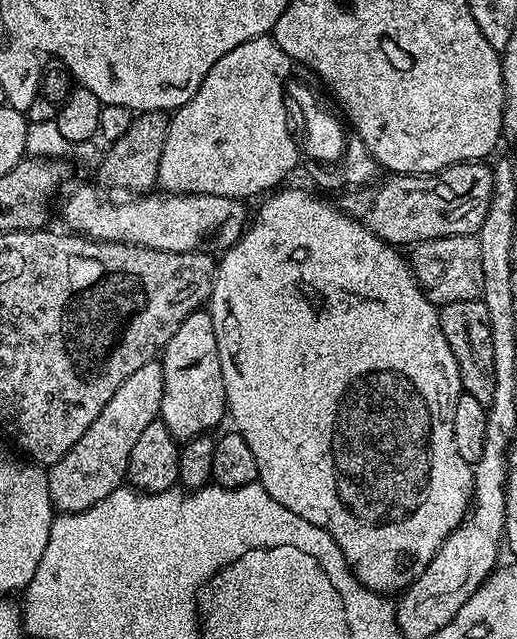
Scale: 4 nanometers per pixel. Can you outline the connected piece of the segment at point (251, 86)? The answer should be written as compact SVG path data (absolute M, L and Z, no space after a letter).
M272 36L247 40L239 48L231 48L227 56L215 60L215 68L199 84L199 92L187 104L172 111L169 118L163 156L159 156L160 189L170 194L232 194L245 200L252 194L276 191L303 158L298 139L293 139L289 127L290 107L286 97L289 66L291 59Z

